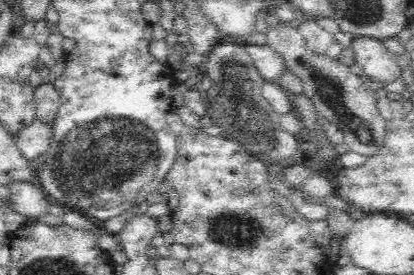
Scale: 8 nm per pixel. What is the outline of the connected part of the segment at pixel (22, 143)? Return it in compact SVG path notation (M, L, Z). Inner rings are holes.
M33 121L16 135L16 146L23 159L33 165L34 159L45 154L51 135L50 125Z

